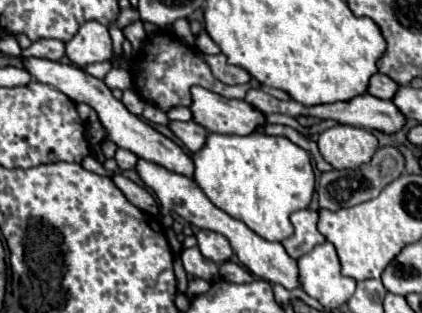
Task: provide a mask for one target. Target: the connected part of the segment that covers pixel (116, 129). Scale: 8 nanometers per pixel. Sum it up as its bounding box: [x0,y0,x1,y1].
[20,57,194,179]

